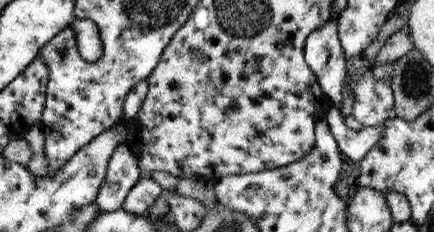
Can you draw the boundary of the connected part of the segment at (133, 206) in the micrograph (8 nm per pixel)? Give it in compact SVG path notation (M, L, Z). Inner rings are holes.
M150 177L139 178L126 193L121 207L133 215L146 215L150 205L161 196L162 188Z

